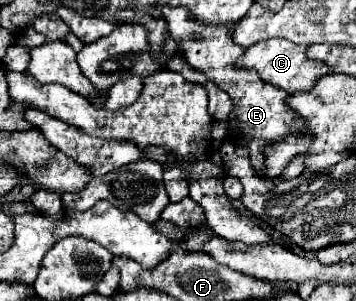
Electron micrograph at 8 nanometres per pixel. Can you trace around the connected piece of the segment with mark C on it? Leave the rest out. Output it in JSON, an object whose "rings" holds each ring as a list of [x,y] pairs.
{"rings":[[[269,39],[269,41],[261,41],[261,43],[255,43],[253,47],[249,47],[243,57],[237,61],[237,67],[239,69],[255,69],[259,73],[259,77],[283,91],[287,91],[289,95],[291,93],[303,93],[307,89],[313,89],[315,81],[329,73],[329,69],[325,69],[325,65],[321,65],[321,61],[313,61],[313,59],[307,59],[305,55],[305,49],[307,47],[301,47],[301,45],[295,45],[291,41],[285,41],[285,39]]]}

